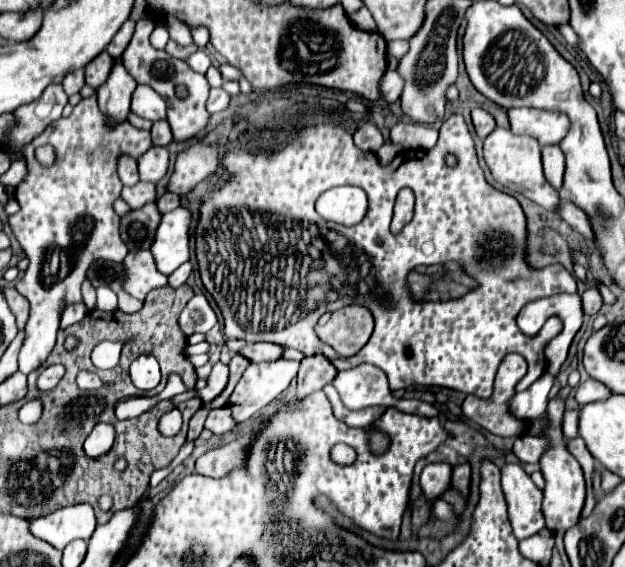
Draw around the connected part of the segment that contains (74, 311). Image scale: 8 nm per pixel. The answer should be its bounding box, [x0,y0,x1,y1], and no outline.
[61,303,87,327]

